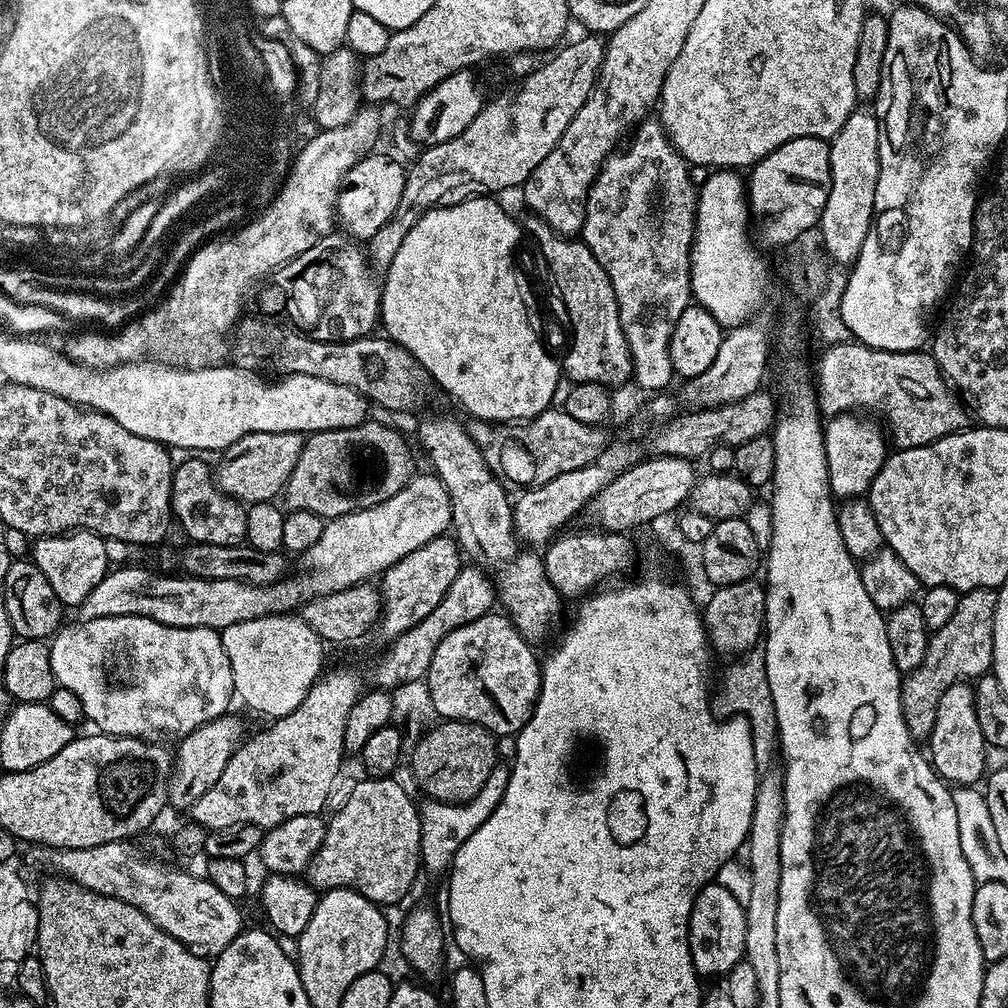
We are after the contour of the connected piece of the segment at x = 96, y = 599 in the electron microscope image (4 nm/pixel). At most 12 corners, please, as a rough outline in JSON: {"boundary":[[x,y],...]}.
{"boundary":[[436,475],[327,521],[250,586],[116,566],[79,619],[222,630],[371,581],[449,531]]}

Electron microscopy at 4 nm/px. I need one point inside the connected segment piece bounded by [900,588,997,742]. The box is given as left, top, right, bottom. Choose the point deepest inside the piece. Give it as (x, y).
(961, 651)

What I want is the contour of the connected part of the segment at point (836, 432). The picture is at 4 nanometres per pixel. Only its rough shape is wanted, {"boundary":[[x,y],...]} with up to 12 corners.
{"boundary":[[856,414],[824,424],[833,497],[863,497],[890,452]]}

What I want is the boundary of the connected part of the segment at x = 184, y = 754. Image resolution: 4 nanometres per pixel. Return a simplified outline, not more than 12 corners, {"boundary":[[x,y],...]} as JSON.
{"boundary":[[225,714],[174,748],[168,804],[192,804],[222,778],[246,736]]}

